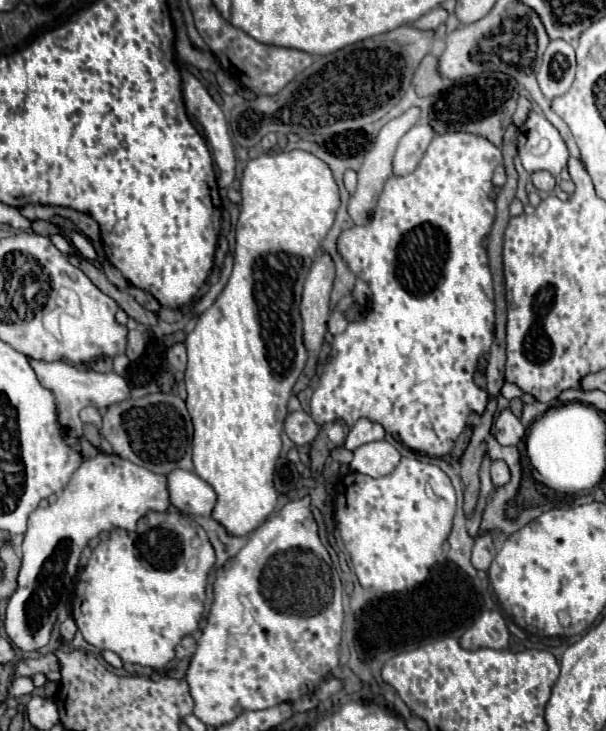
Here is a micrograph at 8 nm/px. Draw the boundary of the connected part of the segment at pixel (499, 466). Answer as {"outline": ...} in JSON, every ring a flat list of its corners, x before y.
{"outline":[[491,461,491,481,495,487,503,487,505,483,509,483,511,479,511,471,507,467,505,461]]}

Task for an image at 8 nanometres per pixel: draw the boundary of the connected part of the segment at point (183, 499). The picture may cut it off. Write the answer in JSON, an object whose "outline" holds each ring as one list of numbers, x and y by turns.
{"outline":[[175,469,175,473,169,473,169,495,171,503,185,515,209,517,217,501,213,487,193,471,185,469]]}

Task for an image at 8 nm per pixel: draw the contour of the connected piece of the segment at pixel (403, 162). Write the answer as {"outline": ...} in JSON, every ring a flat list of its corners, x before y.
{"outline":[[417,123,415,127,411,127,397,145,393,157,393,175,409,175,419,165,433,137,435,133,431,133,431,127,427,123]]}

